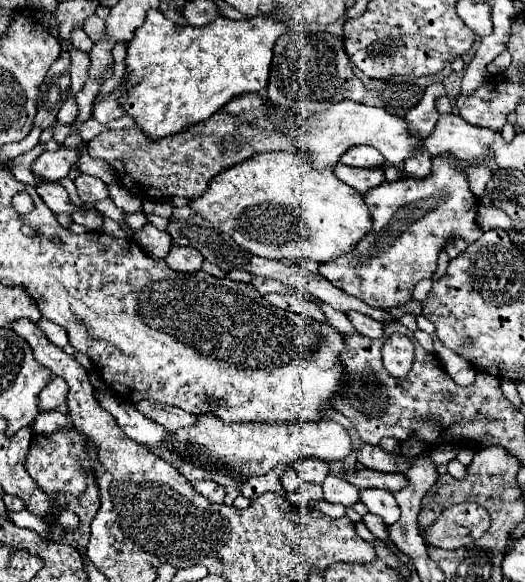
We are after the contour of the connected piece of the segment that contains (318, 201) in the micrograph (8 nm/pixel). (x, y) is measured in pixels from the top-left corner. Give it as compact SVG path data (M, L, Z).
M279 150L253 154L245 162L231 166L231 170L223 170L221 174L217 174L217 178L209 182L209 190L205 190L201 198L189 200L187 206L195 214L213 222L213 226L229 234L247 252L273 260L333 260L341 254L347 254L359 242L359 238L371 230L371 214L363 202L363 196L351 186L345 186L345 182L337 180L331 166L325 170L313 168L313 160L301 152Z

